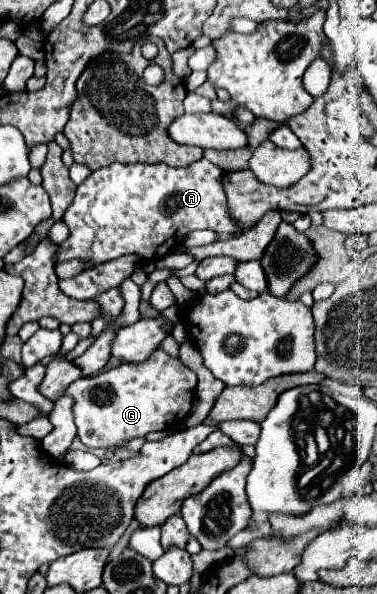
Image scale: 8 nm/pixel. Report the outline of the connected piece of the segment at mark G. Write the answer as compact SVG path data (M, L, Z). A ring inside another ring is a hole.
M158 349L144 363L124 363L94 377L82 377L68 387L74 397L74 417L80 441L90 449L124 447L134 437L180 425L194 401L196 375L180 361Z

